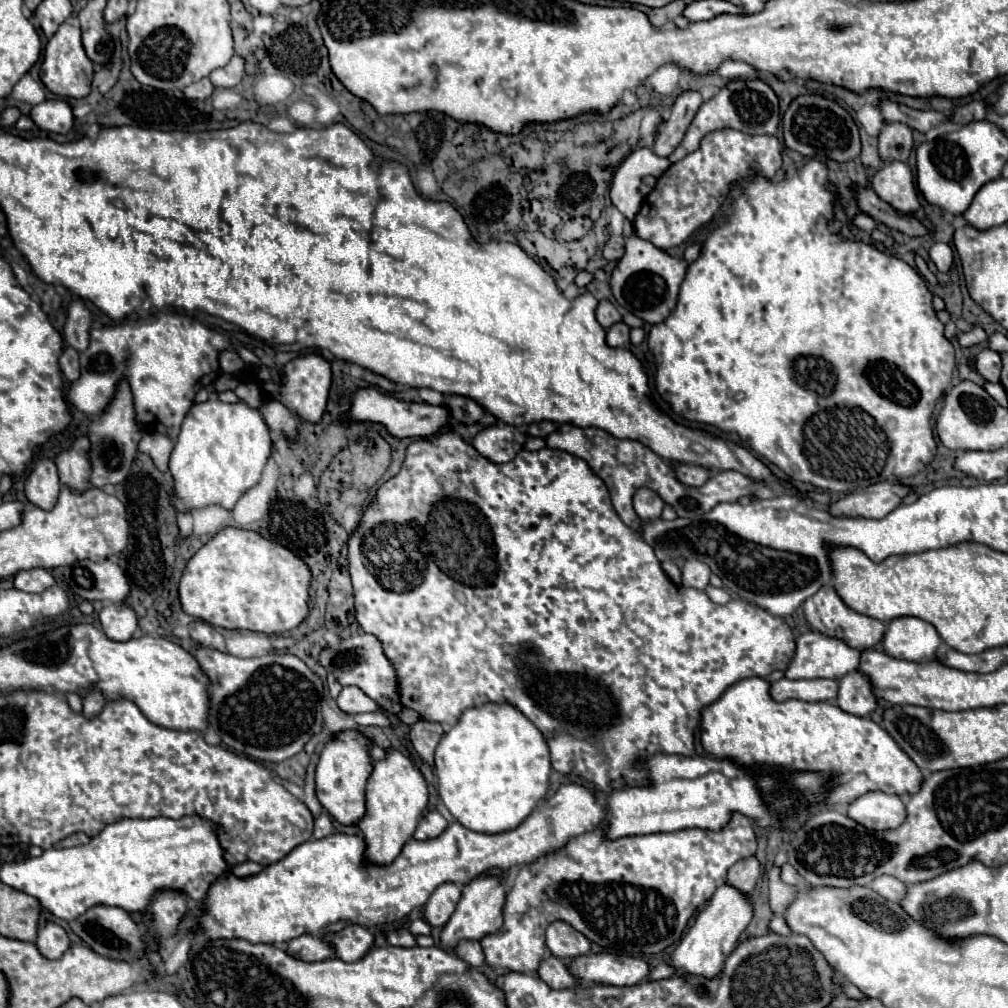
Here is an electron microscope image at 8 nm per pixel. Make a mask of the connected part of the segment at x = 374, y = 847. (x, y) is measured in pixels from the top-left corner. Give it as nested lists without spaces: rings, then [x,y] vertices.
[[[386,748],[384,760],[374,762],[374,772],[366,786],[366,814],[358,822],[358,828],[366,838],[366,854],[370,854],[374,862],[392,862],[402,852],[402,846],[412,838],[426,804],[428,784],[424,774],[414,768],[410,756],[396,748]]]

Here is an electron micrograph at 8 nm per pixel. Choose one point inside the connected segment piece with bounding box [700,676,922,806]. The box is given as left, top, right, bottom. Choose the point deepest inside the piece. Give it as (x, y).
(745, 721)

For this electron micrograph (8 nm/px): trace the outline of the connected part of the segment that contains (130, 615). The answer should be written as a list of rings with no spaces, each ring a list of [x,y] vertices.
[[[106,604],[100,610],[100,624],[110,640],[126,642],[138,628],[136,612],[124,604]]]

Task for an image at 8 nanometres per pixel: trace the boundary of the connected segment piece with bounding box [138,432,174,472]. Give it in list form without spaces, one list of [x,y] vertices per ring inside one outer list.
[[[158,432],[146,434],[138,448],[140,448],[140,452],[144,452],[152,458],[152,462],[158,466],[158,470],[162,470],[162,472],[168,470],[168,460],[170,460],[174,442],[166,434],[158,434]]]

